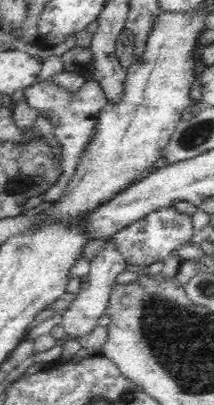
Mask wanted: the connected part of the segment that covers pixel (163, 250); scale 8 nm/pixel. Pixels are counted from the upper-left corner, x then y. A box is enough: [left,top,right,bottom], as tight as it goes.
[114,205,195,267]

